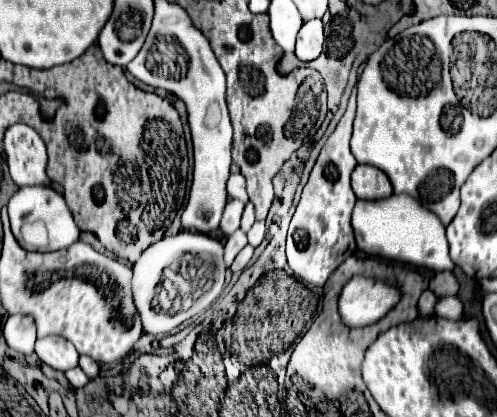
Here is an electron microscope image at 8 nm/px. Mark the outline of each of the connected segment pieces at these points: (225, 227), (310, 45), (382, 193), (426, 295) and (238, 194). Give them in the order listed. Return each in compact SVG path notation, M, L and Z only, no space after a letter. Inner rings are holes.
M229 200L223 212L223 220L221 220L221 232L223 236L231 236L237 228L239 228L239 220L243 214L245 204L241 200Z
M309 20L301 26L299 36L297 36L297 44L295 44L295 56L303 62L311 62L315 60L321 52L323 52L323 24L321 20Z
M357 166L351 174L351 188L357 198L363 200L379 200L393 194L389 178L373 166Z
M423 290L423 294L421 294L417 305L419 314L422 317L432 316L434 314L433 304L435 304L435 300L437 300L437 296L431 290ZM429 298L433 298L433 300L429 300Z
M231 174L229 182L227 182L227 194L233 198L241 198L243 202L247 202L247 192L245 192L245 178L241 174Z

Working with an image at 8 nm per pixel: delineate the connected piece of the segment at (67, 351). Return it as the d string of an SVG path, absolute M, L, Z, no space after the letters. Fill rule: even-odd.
M47 336L47 338L39 338L35 344L35 354L39 356L39 360L55 370L69 370L77 366L79 354L75 350L75 346L71 342L67 342L61 336Z

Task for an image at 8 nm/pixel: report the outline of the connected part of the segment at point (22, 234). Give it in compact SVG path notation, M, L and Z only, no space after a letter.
M49 186L19 188L9 198L7 210L11 220L11 232L27 252L57 252L69 248L71 244L75 244L75 240L79 240L81 230L77 228L73 214L69 212L63 196Z

